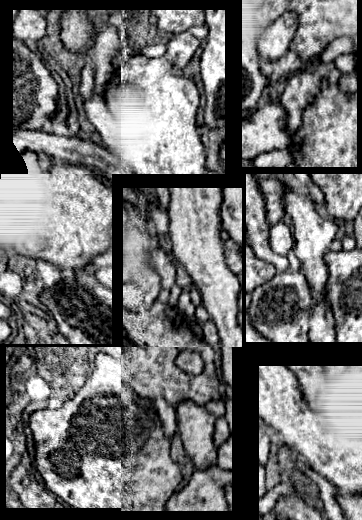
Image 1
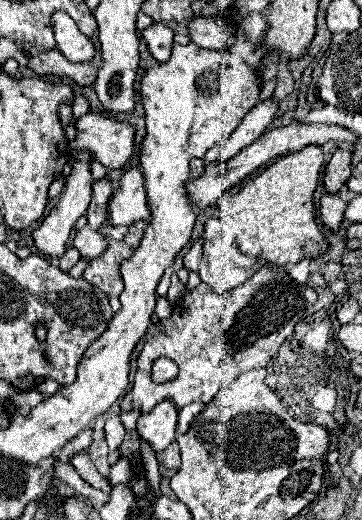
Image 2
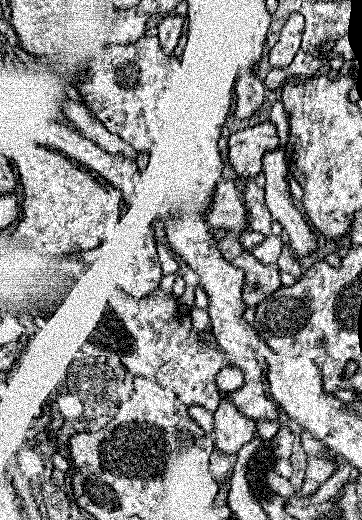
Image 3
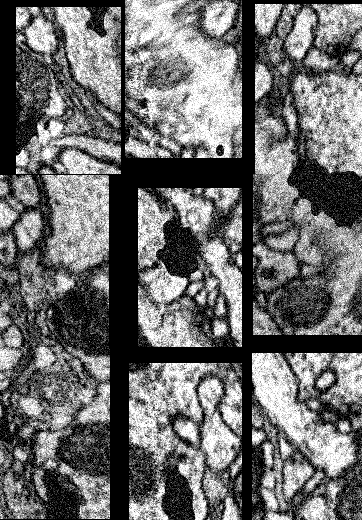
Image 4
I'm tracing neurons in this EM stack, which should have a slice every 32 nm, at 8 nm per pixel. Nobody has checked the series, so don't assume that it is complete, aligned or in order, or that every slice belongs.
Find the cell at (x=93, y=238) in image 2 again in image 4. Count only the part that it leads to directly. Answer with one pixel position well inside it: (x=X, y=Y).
(x=283, y=242)

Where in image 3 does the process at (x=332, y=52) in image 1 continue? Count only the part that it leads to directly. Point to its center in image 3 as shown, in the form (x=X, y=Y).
(x=344, y=49)

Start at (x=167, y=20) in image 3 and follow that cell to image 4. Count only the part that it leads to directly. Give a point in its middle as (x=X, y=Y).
(x=221, y=12)

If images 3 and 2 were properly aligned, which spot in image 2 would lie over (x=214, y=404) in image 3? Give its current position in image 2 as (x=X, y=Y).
(x=178, y=397)

